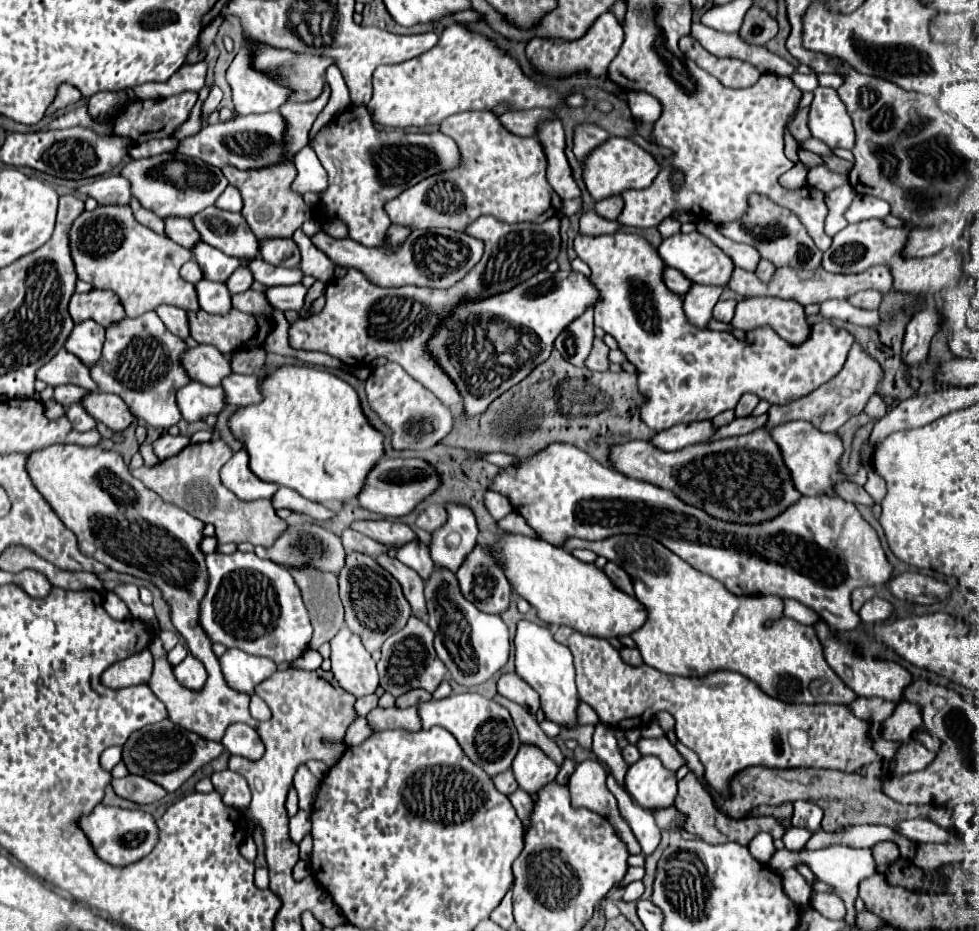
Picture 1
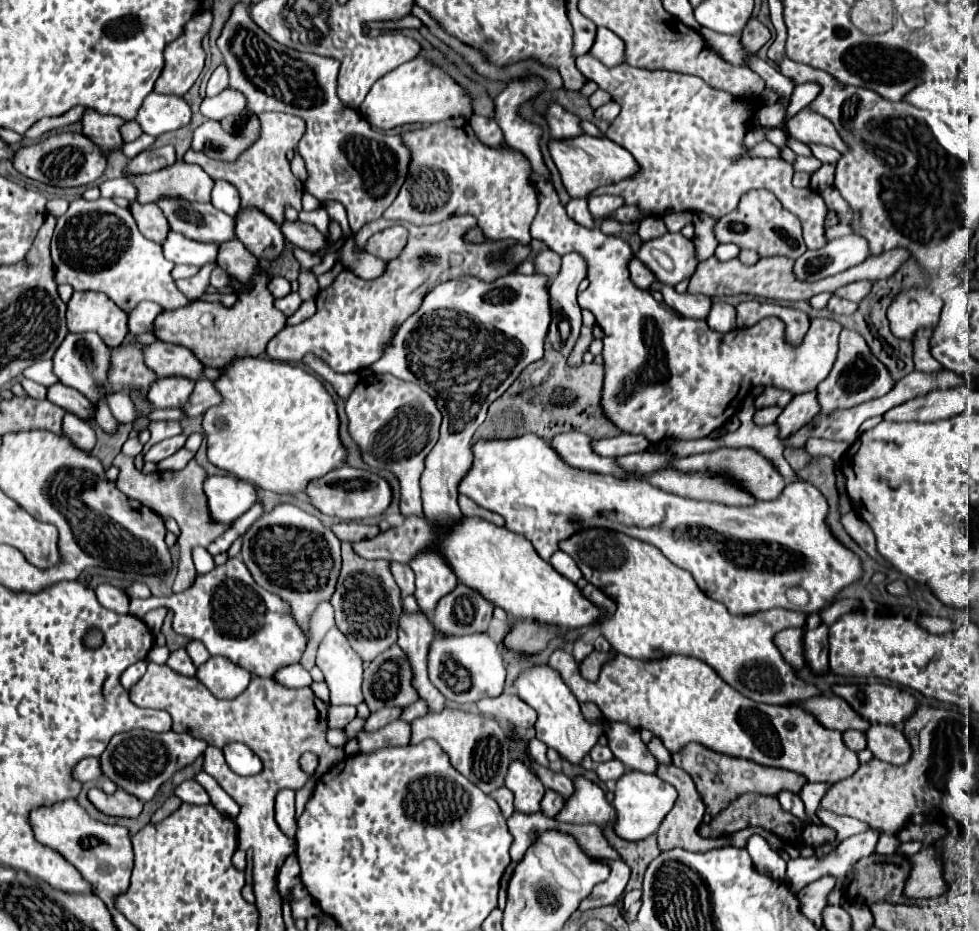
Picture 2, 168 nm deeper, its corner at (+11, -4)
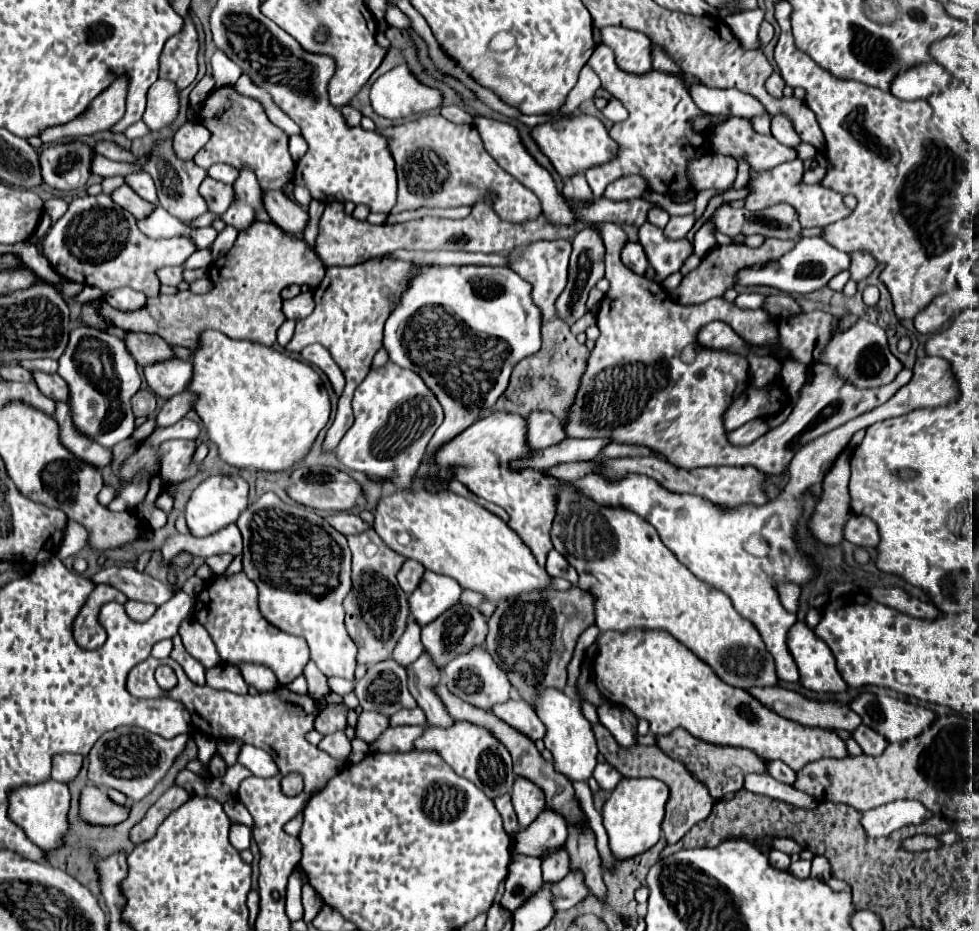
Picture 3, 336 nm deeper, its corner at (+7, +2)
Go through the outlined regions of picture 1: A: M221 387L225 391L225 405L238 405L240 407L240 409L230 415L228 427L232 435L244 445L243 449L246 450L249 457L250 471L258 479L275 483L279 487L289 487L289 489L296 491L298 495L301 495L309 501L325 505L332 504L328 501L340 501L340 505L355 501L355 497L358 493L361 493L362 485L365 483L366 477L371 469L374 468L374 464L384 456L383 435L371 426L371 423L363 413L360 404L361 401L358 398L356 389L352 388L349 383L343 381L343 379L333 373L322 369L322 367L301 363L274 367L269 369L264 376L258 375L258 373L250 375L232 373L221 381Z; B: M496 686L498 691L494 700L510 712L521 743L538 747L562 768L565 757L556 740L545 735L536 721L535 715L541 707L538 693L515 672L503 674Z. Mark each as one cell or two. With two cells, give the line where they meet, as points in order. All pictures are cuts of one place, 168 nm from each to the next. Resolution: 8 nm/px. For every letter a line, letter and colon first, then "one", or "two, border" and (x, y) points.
A: two, border (260, 375), (258, 378), (258, 388), (261, 399), (251, 404), (245, 404), (240, 408)
B: two, border (497, 694), (523, 706), (534, 716)

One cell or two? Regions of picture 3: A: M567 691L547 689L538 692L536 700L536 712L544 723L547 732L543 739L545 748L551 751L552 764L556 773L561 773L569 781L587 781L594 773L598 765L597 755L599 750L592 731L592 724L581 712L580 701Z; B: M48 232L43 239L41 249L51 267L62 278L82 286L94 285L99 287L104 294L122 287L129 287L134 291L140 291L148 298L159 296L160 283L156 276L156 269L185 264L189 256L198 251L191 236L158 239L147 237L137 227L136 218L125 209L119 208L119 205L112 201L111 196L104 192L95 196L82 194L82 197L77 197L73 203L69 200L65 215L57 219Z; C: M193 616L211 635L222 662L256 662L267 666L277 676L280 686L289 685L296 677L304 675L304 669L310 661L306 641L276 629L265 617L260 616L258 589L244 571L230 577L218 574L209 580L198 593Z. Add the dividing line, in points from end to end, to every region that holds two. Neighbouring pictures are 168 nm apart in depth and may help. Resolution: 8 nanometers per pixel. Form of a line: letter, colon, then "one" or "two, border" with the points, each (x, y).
A: one
B: one
C: one

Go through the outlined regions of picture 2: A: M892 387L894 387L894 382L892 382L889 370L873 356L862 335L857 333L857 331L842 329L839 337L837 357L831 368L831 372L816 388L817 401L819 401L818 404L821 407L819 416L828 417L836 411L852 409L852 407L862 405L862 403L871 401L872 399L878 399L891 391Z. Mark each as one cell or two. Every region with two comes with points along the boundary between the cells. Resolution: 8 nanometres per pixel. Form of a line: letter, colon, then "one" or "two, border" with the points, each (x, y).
A: one

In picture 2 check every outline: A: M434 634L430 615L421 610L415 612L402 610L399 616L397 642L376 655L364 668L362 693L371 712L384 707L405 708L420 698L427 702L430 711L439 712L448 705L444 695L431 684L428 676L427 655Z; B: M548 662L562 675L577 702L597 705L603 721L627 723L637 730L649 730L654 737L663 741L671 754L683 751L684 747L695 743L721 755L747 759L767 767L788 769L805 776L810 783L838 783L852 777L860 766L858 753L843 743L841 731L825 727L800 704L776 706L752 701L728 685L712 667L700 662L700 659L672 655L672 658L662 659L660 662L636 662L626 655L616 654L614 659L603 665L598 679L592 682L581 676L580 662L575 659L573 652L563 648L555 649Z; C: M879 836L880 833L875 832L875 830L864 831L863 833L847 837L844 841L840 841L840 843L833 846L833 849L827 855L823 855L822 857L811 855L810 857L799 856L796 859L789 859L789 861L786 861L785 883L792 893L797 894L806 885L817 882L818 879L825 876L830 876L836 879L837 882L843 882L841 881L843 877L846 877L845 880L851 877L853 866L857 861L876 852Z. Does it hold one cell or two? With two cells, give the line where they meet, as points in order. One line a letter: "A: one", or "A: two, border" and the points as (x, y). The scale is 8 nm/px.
A: two, border (397, 642), (410, 663), (413, 672), (412, 683), (419, 698)
B: one
C: one

